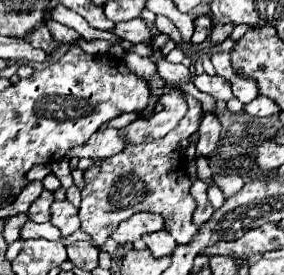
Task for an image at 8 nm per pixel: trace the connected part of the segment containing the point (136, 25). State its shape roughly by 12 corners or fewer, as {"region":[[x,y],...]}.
{"region":[[138,17],[118,23],[112,33],[130,43],[152,37],[148,25]]}

